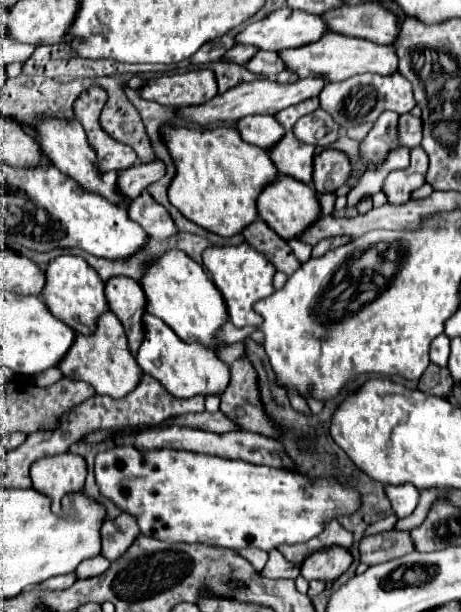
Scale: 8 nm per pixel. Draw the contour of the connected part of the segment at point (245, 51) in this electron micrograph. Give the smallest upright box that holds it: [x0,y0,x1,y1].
[223,46,257,66]

